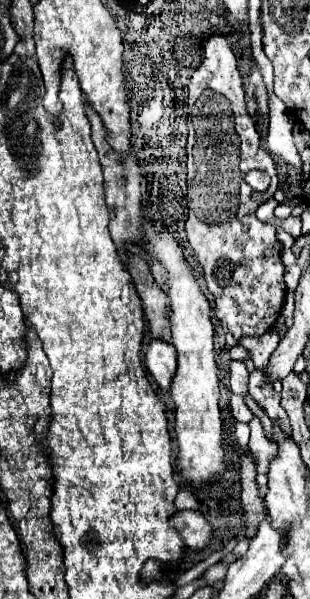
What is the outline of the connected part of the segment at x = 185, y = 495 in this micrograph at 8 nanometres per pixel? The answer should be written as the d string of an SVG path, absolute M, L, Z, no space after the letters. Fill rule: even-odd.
M179 490L177 498L175 498L175 508L179 508L179 510L185 510L185 508L197 510L197 506L199 506L197 498L193 498L193 494L189 490Z

